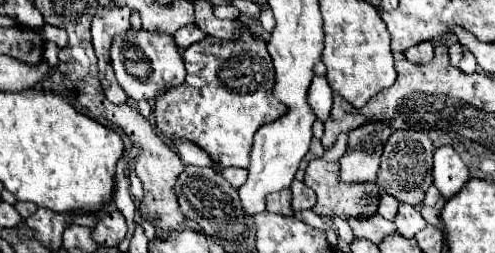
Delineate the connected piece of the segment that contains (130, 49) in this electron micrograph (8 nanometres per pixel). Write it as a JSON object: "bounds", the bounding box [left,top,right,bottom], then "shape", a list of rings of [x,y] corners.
{"bounds":[110,30,186,100],"shape":[[[146,30],[126,32],[128,44],[122,44],[122,36],[118,36],[112,44],[110,56],[112,56],[112,66],[116,72],[116,80],[120,86],[126,90],[126,94],[132,100],[154,100],[162,92],[176,88],[184,82],[186,70],[184,70],[184,60],[178,52],[178,46],[172,36],[168,34],[150,34]]]}

